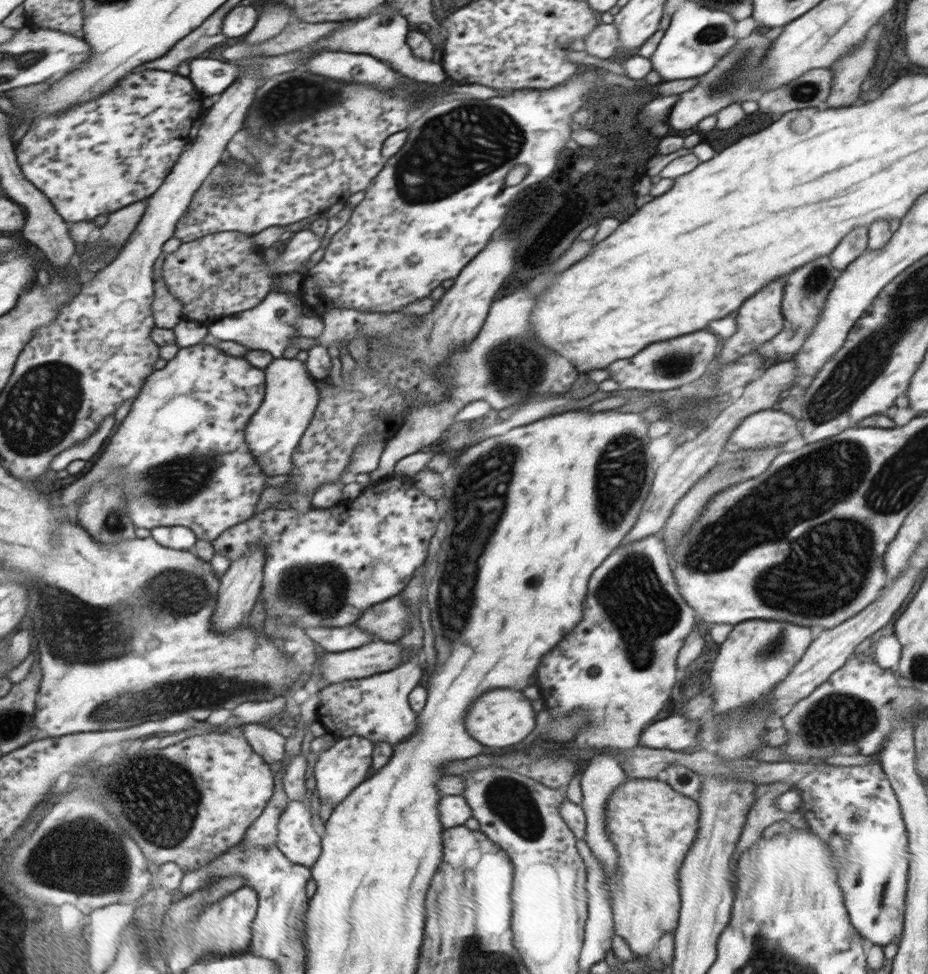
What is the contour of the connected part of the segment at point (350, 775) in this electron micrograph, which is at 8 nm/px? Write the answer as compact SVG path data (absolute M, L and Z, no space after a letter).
M359 736L338 738L325 751L322 751L314 761L312 776L316 779L316 792L321 804L330 804L334 810L336 806L348 796L361 782L366 780L373 761L373 742Z

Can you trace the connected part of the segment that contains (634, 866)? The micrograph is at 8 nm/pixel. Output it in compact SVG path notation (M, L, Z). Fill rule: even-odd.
M655 778L625 781L606 803L605 832L617 852L614 877L608 880L615 934L622 937L636 956L650 954L666 933L674 934L679 921L681 894L678 871L698 835L698 802L676 792L667 782Z

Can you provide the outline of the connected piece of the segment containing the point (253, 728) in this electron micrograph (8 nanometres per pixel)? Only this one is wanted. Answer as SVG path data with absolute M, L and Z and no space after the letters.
M254 723L241 726L243 735L248 739L249 745L257 751L269 765L273 762L282 762L285 755L285 736L266 725Z

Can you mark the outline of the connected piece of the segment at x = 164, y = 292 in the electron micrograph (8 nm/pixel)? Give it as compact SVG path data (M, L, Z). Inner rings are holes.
M162 276L158 277L156 283L156 298L152 307L153 318L156 320L157 328L174 329L178 323L183 321L184 304L180 298L169 290Z

